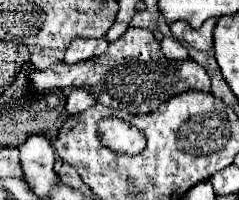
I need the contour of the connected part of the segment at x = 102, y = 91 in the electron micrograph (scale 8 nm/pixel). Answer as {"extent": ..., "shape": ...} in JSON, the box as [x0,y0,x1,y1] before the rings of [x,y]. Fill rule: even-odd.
{"extent":[28,28,210,114],"shape":[[[128,28],[116,42],[108,46],[108,50],[102,56],[84,60],[72,66],[58,62],[48,70],[34,70],[28,76],[30,96],[42,96],[44,92],[54,90],[54,88],[62,88],[62,90],[84,88],[108,108],[114,108],[114,110],[128,108],[134,114],[150,114],[176,92],[210,90],[210,78],[206,70],[198,66],[194,60],[188,60],[188,62],[168,60],[162,54],[160,42],[152,36],[150,30]]]}

